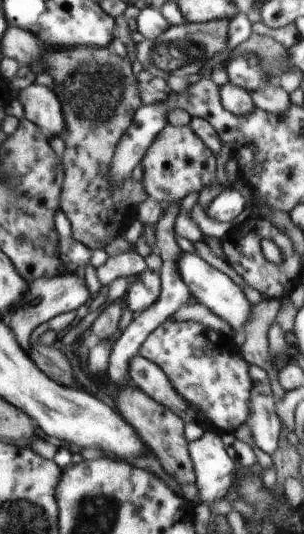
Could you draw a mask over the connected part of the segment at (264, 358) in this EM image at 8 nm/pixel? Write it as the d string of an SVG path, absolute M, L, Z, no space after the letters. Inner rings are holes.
M280 298L263 299L251 307L251 313L244 325L246 342L240 348L241 357L249 365L253 364L265 370L276 398L282 398L286 390L277 381L278 372L273 369L267 336L270 326L275 323L281 310L281 301Z

